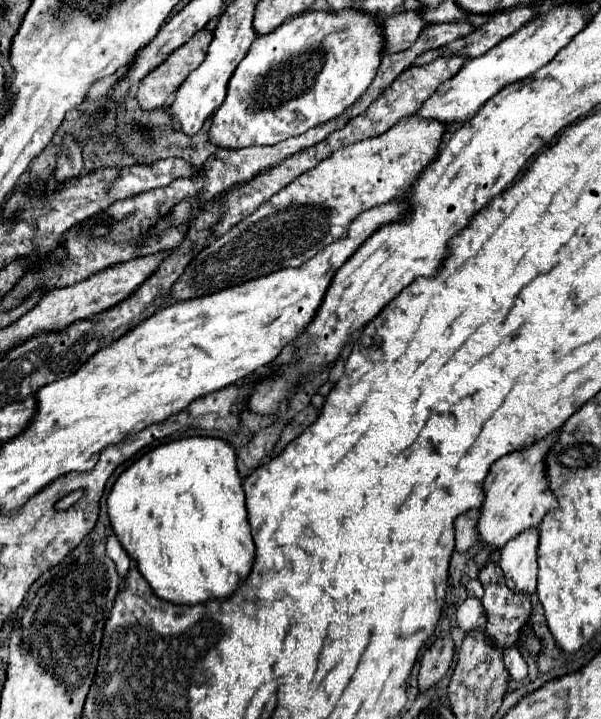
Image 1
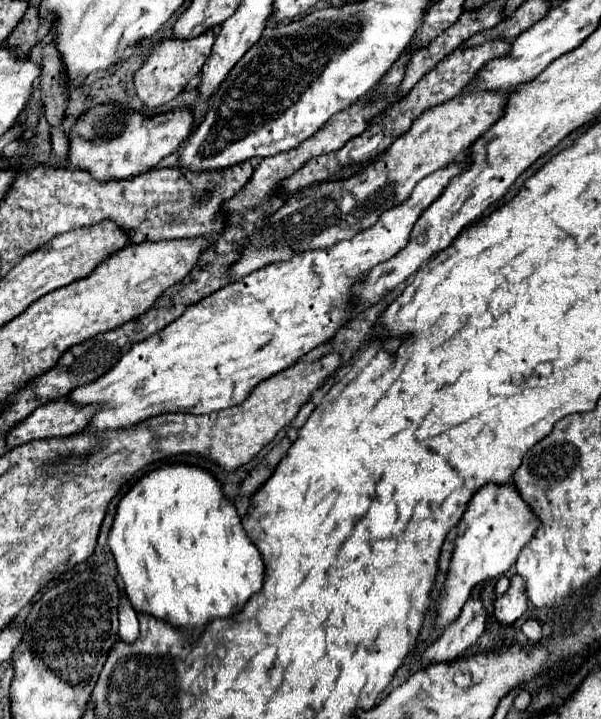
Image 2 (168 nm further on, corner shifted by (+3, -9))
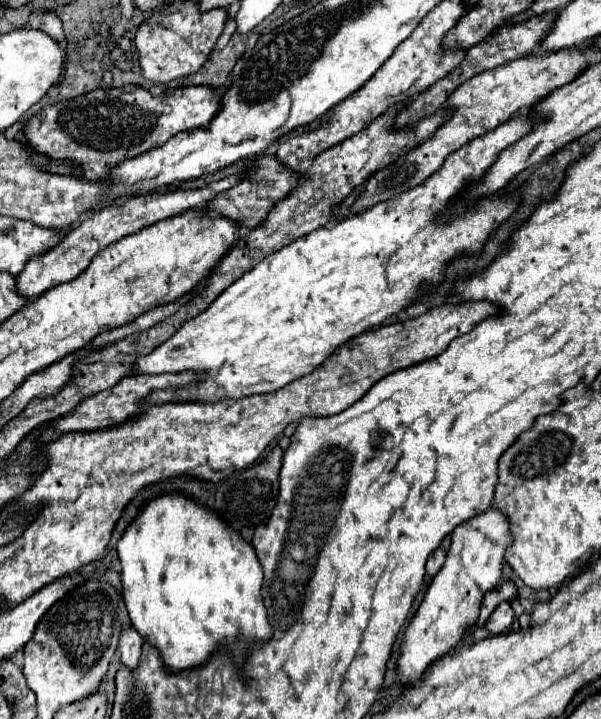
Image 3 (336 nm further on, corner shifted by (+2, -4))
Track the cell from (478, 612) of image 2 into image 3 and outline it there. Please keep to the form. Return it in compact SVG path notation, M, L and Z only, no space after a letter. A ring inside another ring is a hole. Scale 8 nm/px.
M513 582L499 584L499 586L495 586L493 590L485 592L485 598L483 598L483 602L481 602L481 614L479 614L479 620L477 620L475 628L481 628L481 626L487 622L487 618L489 618L491 612L495 610L495 606L499 606L499 604L505 602L505 600L513 600L513 598L515 598L515 592L517 592L517 588L515 588Z

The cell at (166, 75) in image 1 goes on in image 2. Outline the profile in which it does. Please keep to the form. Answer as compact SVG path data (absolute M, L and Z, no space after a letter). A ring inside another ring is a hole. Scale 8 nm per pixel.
M208 29L194 39L162 39L152 43L146 63L134 73L134 85L140 101L146 103L150 109L154 109L168 103L178 93L182 93L186 83L202 69L204 61L208 59L214 39L216 39L214 31Z

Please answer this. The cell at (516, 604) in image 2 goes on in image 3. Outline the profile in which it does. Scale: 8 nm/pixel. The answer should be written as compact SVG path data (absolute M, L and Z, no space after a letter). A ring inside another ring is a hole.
M501 602L495 608L495 612L489 616L489 620L487 620L485 626L487 626L489 632L499 634L499 632L507 632L511 628L511 624L513 624L513 608L511 608L511 602Z

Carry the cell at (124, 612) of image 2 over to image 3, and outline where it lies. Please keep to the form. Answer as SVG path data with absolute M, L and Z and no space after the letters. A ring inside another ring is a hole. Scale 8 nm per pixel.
M129 624L121 630L121 634L119 634L119 654L121 654L121 662L125 666L137 668L141 644L143 644L143 638L141 638L141 634L137 634L133 624Z

